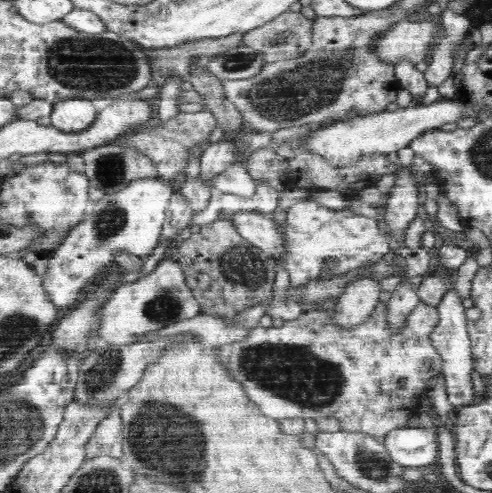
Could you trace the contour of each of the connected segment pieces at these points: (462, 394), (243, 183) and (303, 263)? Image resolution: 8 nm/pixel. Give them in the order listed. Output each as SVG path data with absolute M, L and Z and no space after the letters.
M454 289L448 290L437 305L440 322L439 326L430 334L430 339L443 361L443 377L448 391L448 401L457 409L476 402L474 387L472 387L472 352L471 341L468 338L467 318L464 310L467 309L466 302Z
M240 162L231 164L220 174L212 177L209 184L224 194L236 194L242 197L252 197L256 190L256 181Z
M301 199L295 202L286 212L286 226L283 228L286 234L286 251L283 257L278 258L288 271L291 286L308 284L312 278L321 276L322 269L328 264L333 264L332 270L346 274L350 270L356 270L364 263L381 262L382 256L387 252L394 251L395 244L385 231L381 220L372 219L363 215L355 214L350 208L334 210L320 205L314 199Z

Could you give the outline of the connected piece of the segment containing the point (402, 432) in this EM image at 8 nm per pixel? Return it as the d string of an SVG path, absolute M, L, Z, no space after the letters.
M437 426L396 428L386 434L383 443L392 461L406 468L415 467L418 470L420 467L437 463Z

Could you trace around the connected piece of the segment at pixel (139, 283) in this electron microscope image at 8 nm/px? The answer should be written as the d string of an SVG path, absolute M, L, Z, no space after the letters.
M166 256L149 274L132 283L117 287L100 310L100 342L103 345L130 346L142 340L146 334L166 328L170 323L194 318L201 313L200 305L186 284L184 269Z

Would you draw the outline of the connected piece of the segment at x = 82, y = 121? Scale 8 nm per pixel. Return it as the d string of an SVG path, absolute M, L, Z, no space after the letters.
M73 98L58 101L50 113L51 126L65 133L79 133L95 122L99 112L92 101Z

